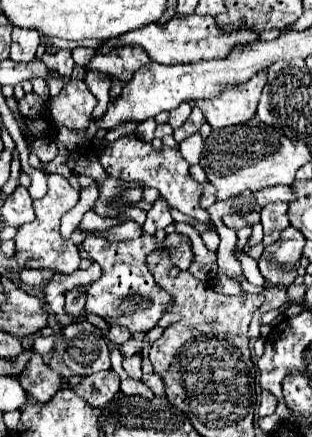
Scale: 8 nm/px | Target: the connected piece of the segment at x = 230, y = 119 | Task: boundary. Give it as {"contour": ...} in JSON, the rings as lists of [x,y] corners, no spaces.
{"contour":[[[259,71],[251,81],[247,81],[241,87],[231,87],[219,99],[197,101],[195,105],[203,111],[205,121],[211,127],[229,127],[247,123],[257,113],[257,103],[261,99],[265,83],[267,83],[265,73]]]}

